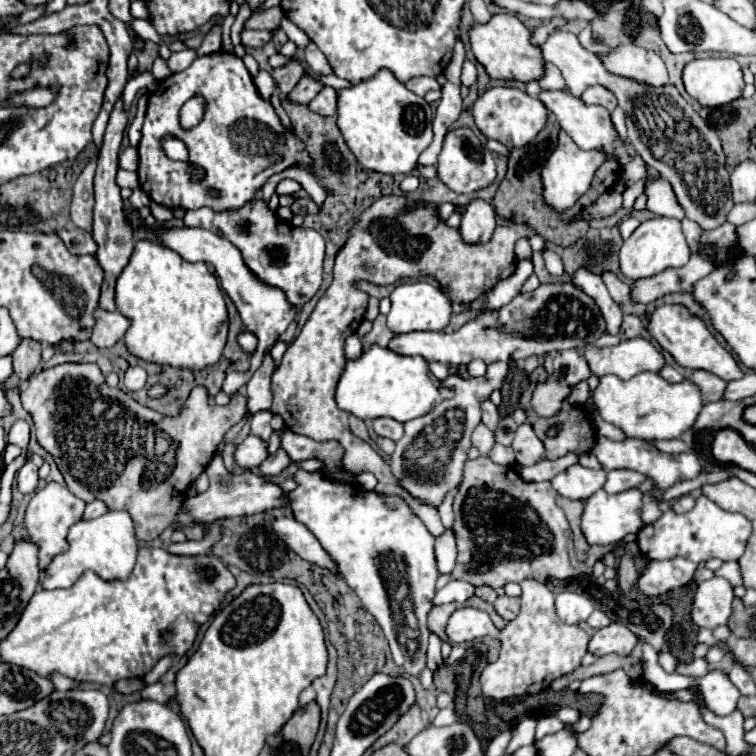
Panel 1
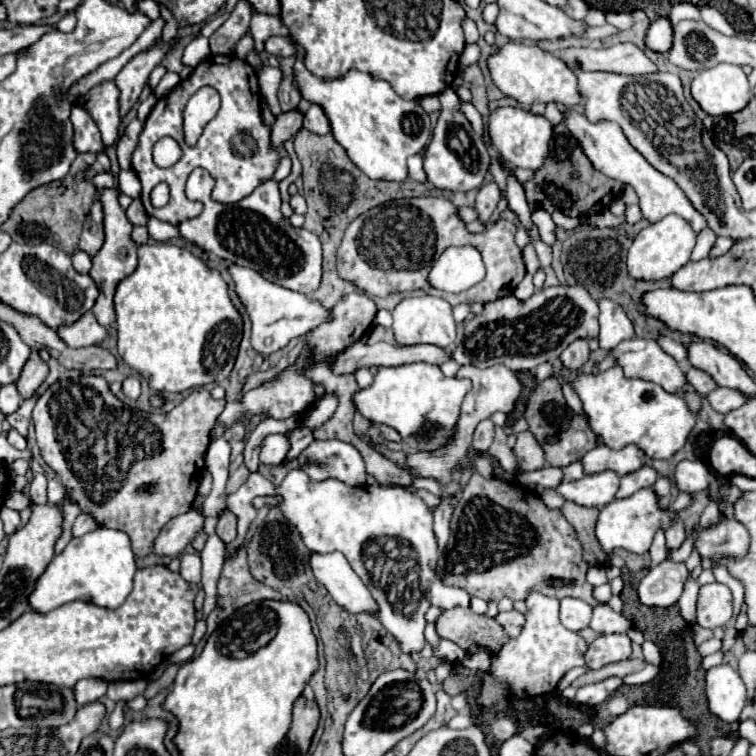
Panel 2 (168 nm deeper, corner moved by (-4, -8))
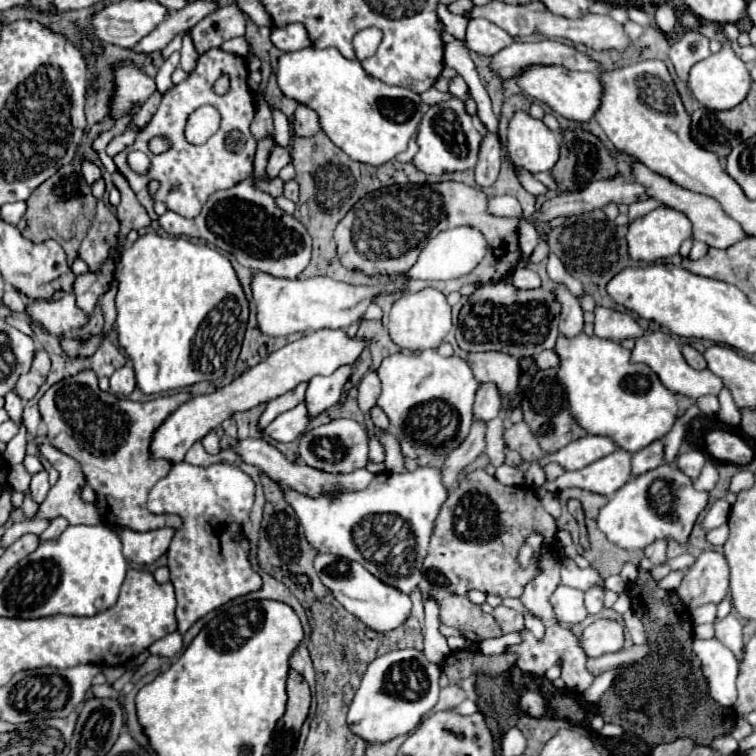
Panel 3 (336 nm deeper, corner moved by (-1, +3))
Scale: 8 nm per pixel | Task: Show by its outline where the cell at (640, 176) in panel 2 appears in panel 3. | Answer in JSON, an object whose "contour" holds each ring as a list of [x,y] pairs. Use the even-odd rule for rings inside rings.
{"contour":[[[636,163],[636,165],[634,165],[632,179],[636,179],[638,183],[642,183],[642,185],[646,187],[646,191],[648,191],[650,197],[654,197],[654,199],[666,203],[668,207],[674,207],[676,211],[682,211],[682,213],[692,221],[692,225],[694,225],[694,239],[704,241],[704,243],[708,243],[710,247],[716,247],[716,249],[726,249],[726,247],[736,245],[738,241],[742,241],[742,237],[748,237],[748,235],[744,233],[744,229],[742,229],[732,217],[728,217],[728,215],[724,213],[724,209],[718,205],[716,199],[706,197],[706,195],[700,195],[700,193],[686,191],[686,189],[674,185],[672,181],[668,181],[666,177],[652,173],[652,171],[650,171],[646,165],[642,165],[642,163]]]}

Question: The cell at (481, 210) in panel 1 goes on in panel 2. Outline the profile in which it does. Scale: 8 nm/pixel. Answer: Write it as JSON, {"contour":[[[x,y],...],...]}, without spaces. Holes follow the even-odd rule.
{"contour":[[[485,184],[481,186],[479,194],[477,194],[477,200],[475,200],[475,210],[477,210],[477,216],[479,216],[479,222],[487,224],[491,214],[495,212],[497,204],[499,204],[499,186],[497,184]]]}

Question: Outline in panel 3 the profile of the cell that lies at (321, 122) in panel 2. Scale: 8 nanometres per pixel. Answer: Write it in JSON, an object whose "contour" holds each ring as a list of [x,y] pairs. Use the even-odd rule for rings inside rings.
{"contour":[[[298,105],[296,113],[294,113],[294,135],[312,137],[318,131],[320,131],[318,115],[312,109],[308,109],[306,105]]]}

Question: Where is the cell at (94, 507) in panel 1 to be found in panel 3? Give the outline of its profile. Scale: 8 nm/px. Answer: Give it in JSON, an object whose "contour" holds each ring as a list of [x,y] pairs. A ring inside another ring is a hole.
{"contour":[[[56,517],[56,519],[52,519],[52,523],[48,525],[48,529],[40,535],[40,543],[60,537],[60,533],[62,533],[66,527],[68,527],[68,521],[66,521],[64,517]]]}

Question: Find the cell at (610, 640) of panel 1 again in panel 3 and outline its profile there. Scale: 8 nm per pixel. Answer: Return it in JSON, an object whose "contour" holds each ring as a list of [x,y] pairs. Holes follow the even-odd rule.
{"contour":[[[596,619],[584,629],[580,645],[588,657],[620,651],[624,645],[624,625],[614,619]]]}

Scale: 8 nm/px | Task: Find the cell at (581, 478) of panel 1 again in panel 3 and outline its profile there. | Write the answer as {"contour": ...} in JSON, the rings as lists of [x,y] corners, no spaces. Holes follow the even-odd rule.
{"contour":[[[618,449],[612,455],[602,457],[580,471],[566,471],[556,481],[546,481],[544,487],[552,493],[562,491],[566,487],[580,487],[580,489],[610,497],[632,477],[630,457],[632,453]]]}

